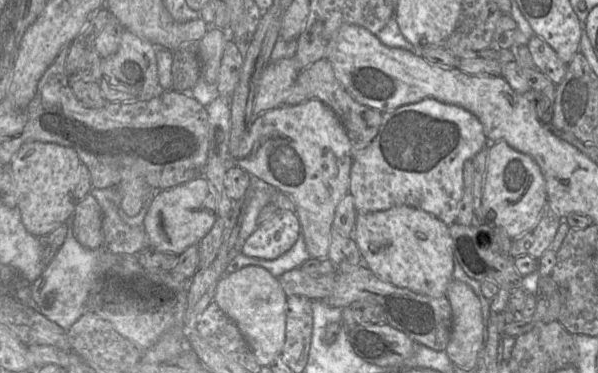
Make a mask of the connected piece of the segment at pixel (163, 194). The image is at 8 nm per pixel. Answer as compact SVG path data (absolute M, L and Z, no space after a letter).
M198 176L173 188L156 191L150 207L144 217L143 224L149 238L151 248L157 251L167 251L180 255L191 245L198 245L204 236L212 229L217 220L217 205L205 177Z

